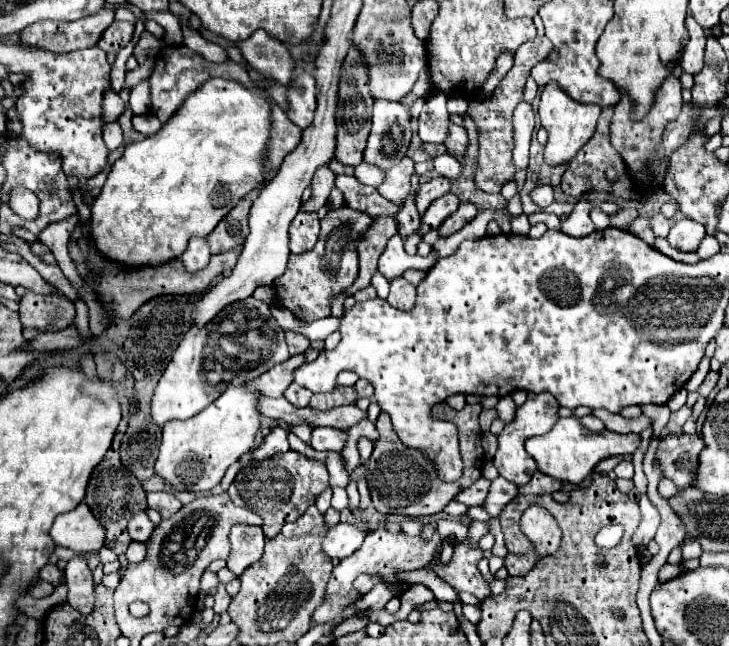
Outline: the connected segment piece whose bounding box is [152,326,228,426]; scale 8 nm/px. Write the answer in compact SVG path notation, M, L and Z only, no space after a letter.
M192 326L188 330L188 334L184 336L184 340L180 342L180 346L176 348L176 352L172 354L170 364L166 366L154 398L152 398L152 418L158 426L164 426L168 420L186 420L196 416L200 410L204 410L210 402L214 402L226 388L228 382L218 382L218 384L210 384L206 380L206 358L204 358L204 348L208 346L208 340L196 340L196 326Z

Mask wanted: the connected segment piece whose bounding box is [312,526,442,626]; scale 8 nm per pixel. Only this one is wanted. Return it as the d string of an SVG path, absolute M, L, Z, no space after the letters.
M378 526L376 530L368 532L364 544L352 556L340 560L340 564L332 570L332 578L328 582L328 606L320 606L320 610L316 610L312 624L332 622L334 626L338 626L342 622L340 618L342 610L356 602L356 594L352 594L352 582L356 580L356 576L380 574L384 582L396 582L394 572L424 568L434 558L440 544L442 544L442 536L438 530L434 530L432 538L422 538L422 536L412 538L412 536L406 536L404 532L392 532L386 526Z

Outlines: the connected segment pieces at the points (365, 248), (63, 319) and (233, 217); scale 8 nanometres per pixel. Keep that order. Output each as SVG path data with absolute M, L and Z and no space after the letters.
M376 216L372 226L362 234L358 244L358 256L360 256L360 276L354 284L344 290L345 296L353 296L358 290L370 286L370 278L376 272L378 256L386 248L386 242L398 232L398 222L394 216Z
M22 296L20 300L20 320L26 340L44 330L68 328L74 314L74 304L66 296Z
M242 198L228 214L220 220L220 224L208 234L208 244L212 254L222 254L234 248L240 248L250 230L248 230L248 212L250 212L250 200Z

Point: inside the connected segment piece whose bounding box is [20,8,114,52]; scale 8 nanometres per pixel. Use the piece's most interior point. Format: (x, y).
(55, 35)

